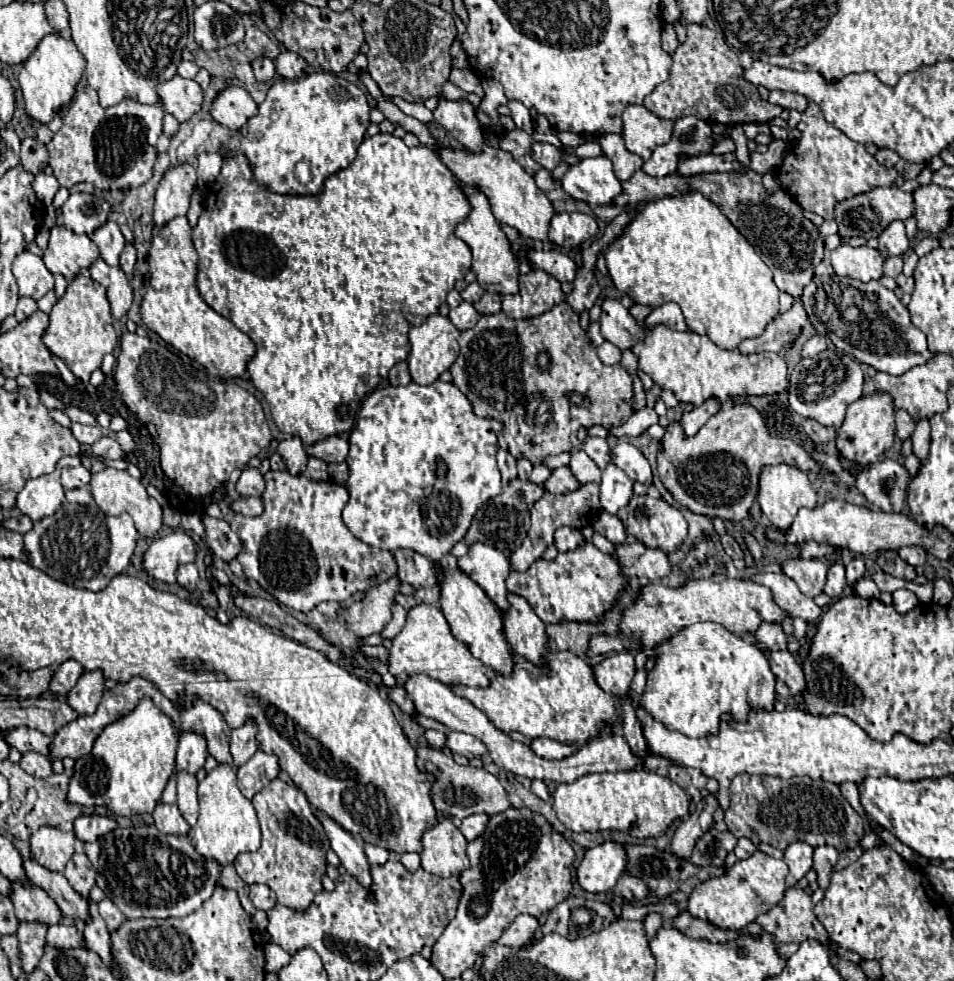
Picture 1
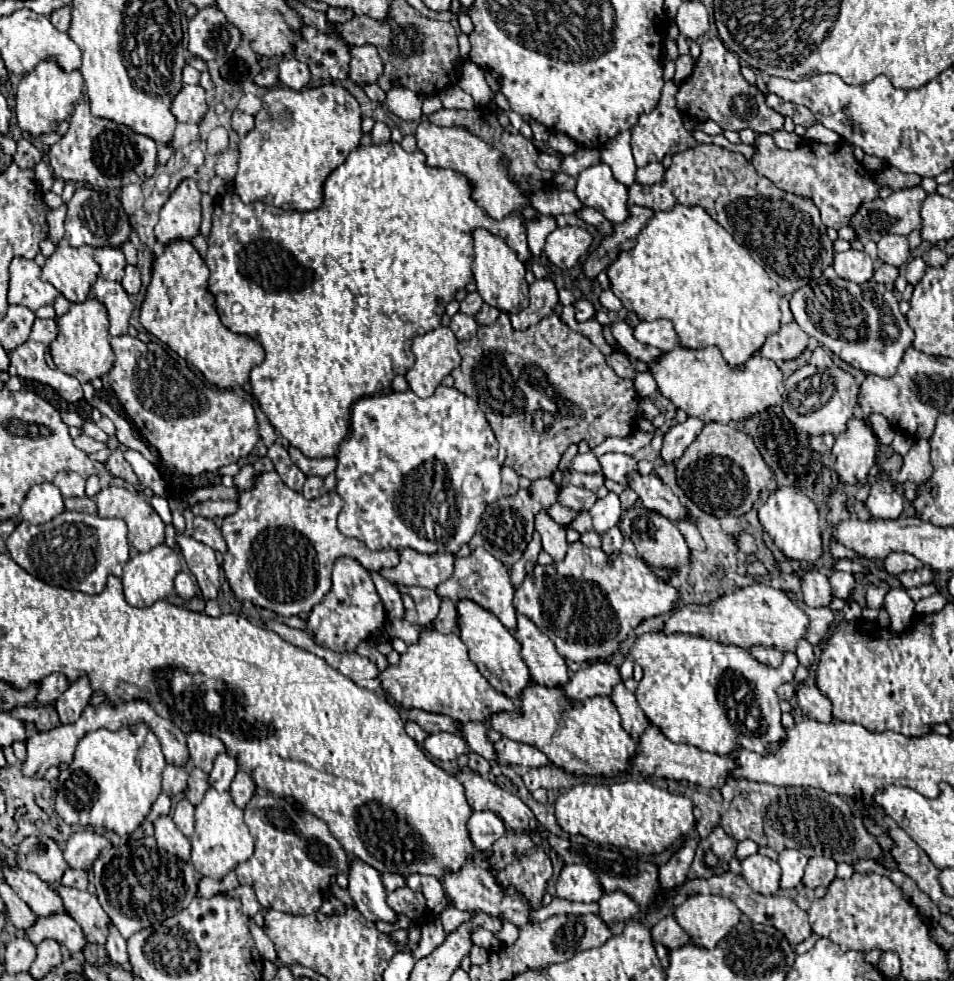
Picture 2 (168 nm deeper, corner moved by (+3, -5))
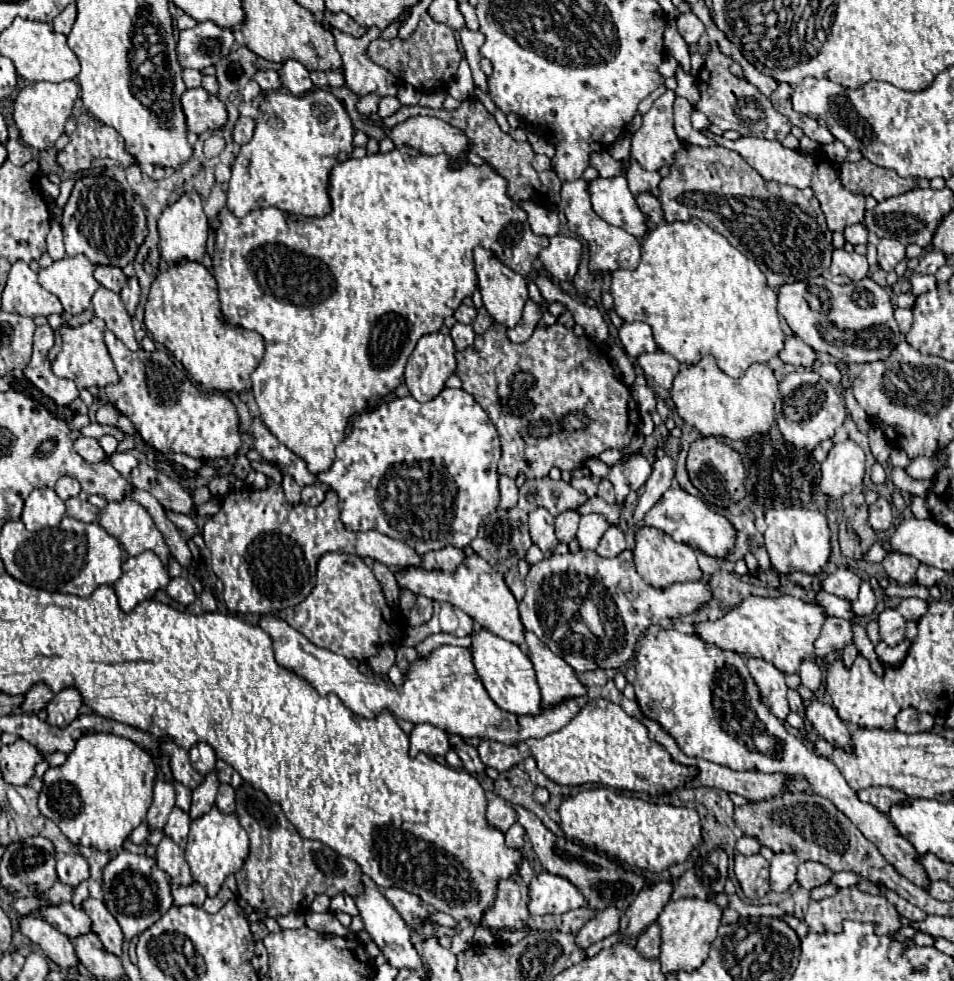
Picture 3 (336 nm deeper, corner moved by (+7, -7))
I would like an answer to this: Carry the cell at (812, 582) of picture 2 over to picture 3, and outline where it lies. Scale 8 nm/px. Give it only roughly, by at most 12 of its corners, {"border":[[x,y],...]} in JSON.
{"border":[[822,590],[816,602],[826,616],[854,618],[848,600]]}

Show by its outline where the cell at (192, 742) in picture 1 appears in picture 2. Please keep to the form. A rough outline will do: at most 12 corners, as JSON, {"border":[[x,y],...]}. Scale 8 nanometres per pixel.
{"border":[[166,766],[162,792],[170,798],[186,790],[188,770]]}

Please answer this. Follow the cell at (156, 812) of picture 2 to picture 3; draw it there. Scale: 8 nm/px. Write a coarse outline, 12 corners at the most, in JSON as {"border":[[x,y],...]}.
{"border":[[142,822],[132,834],[134,844],[144,844],[150,836],[148,822]]}

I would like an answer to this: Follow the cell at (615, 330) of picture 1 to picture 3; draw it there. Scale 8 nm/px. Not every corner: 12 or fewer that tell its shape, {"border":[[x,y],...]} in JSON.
{"border":[[656,350],[636,360],[646,376],[670,390],[680,362]]}

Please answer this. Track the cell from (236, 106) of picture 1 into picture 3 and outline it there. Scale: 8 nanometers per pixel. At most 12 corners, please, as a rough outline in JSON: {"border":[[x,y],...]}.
{"border":[[238,118],[232,134],[236,144],[250,142],[252,118]]}

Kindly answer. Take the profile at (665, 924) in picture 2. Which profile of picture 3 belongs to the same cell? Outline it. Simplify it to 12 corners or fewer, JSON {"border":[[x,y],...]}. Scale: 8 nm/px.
{"border":[[650,924],[638,938],[638,952],[660,956],[660,926]]}

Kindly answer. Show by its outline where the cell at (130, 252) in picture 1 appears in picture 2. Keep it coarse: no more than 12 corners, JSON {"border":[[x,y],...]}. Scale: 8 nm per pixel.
{"border":[[126,266],[122,286],[130,296],[140,292],[140,272]]}

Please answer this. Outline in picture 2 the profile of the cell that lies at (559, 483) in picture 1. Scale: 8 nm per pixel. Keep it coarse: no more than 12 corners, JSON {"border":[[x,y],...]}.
{"border":[[566,484],[558,502],[572,510],[590,510],[598,496]]}

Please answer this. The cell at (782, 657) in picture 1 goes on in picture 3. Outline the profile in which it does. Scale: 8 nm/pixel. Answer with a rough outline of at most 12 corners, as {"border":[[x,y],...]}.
{"border":[[814,698],[804,716],[822,738],[846,748],[850,732],[830,704]]}

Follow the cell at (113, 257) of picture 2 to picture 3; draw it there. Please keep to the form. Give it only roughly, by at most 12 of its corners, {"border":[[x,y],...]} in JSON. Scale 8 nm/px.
{"border":[[96,266],[94,278],[120,292],[126,276],[118,266]]}

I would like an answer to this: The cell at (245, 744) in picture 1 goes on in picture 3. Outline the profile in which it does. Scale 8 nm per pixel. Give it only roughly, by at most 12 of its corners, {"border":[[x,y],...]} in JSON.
{"border":[[216,770],[192,792],[190,818],[202,816],[216,802]]}

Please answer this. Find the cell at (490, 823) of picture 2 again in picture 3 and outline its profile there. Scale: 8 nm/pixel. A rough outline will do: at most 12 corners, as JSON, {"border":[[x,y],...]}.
{"border":[[496,796],[488,802],[486,822],[506,832],[516,822],[516,812]]}

